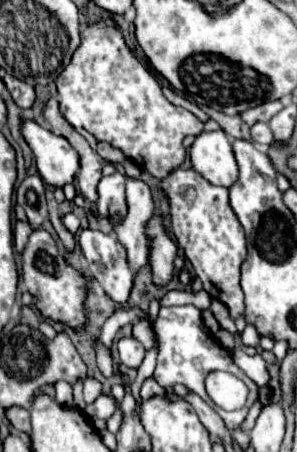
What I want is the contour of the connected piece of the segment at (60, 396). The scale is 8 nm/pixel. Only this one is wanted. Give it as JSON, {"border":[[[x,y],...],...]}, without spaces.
{"border":[[[65,381],[55,384],[55,399],[62,406],[71,406],[73,402],[73,388]]]}

